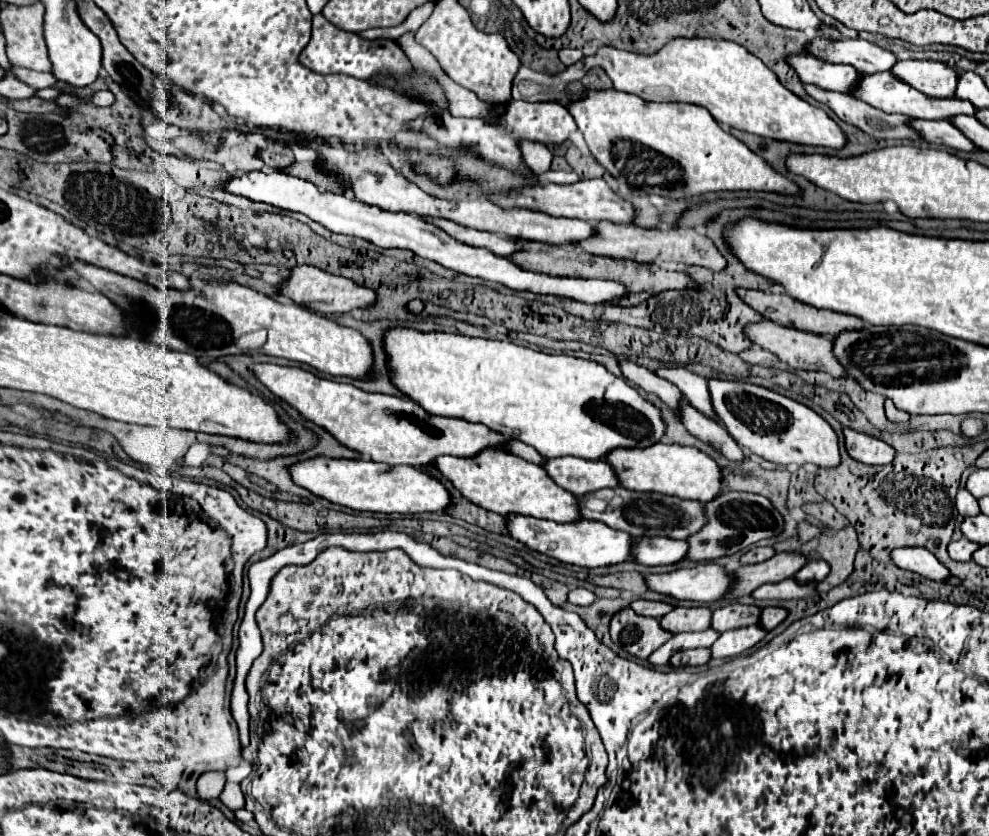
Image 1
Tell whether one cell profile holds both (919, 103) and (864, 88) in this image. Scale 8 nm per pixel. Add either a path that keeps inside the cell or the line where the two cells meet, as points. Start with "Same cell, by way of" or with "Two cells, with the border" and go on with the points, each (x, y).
Same cell, by way of (892, 96)

